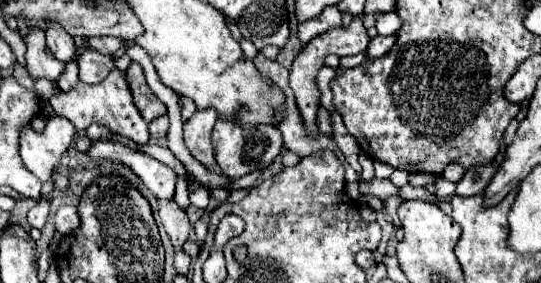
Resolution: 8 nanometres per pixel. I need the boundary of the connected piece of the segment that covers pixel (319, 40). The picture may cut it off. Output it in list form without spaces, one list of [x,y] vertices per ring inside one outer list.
[[[355,17],[351,27],[343,29],[343,27],[337,27],[337,29],[329,29],[321,35],[317,35],[315,39],[311,39],[303,51],[295,57],[293,61],[293,67],[291,67],[291,77],[289,77],[289,85],[295,93],[295,101],[297,101],[297,107],[299,107],[299,113],[301,113],[301,119],[303,119],[303,125],[307,129],[307,137],[309,139],[315,139],[319,135],[319,127],[317,127],[317,111],[319,111],[319,101],[321,101],[321,91],[317,87],[317,73],[319,69],[323,67],[323,61],[327,55],[337,55],[337,57],[345,57],[345,55],[357,55],[361,51],[365,51],[369,43],[369,37],[367,37],[367,31],[361,23],[361,17]]]

